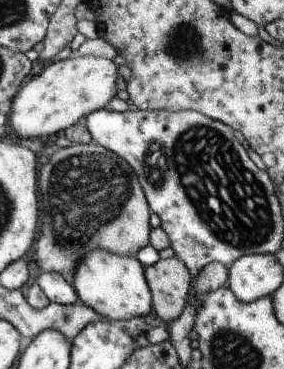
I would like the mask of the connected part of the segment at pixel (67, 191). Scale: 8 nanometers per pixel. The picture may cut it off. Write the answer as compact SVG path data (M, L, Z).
M98 143L72 144L50 155L49 162L39 171L37 183L39 207L39 239L35 241L35 259L42 273L55 271L68 280L72 279L77 263L93 249L117 252L125 257L136 256L149 244L149 200L145 189L139 185L138 175L126 159Z

